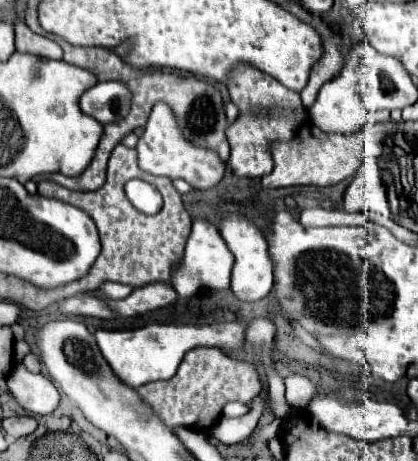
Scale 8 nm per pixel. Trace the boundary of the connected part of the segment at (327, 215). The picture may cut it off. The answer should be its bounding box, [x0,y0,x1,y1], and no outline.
[301,208,341,226]

